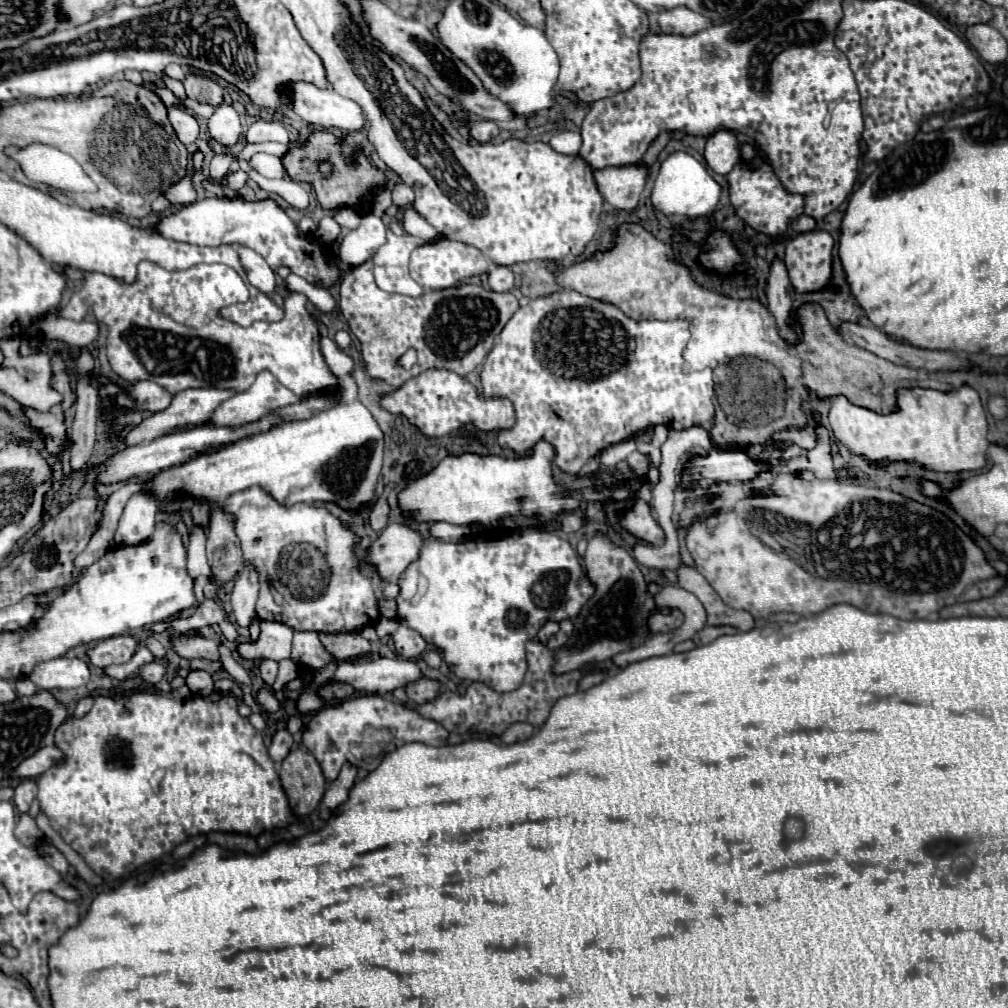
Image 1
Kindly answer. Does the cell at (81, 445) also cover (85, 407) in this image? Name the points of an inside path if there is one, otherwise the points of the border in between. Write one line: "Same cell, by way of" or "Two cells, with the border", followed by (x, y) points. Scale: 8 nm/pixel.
Same cell, by way of (78, 426)

